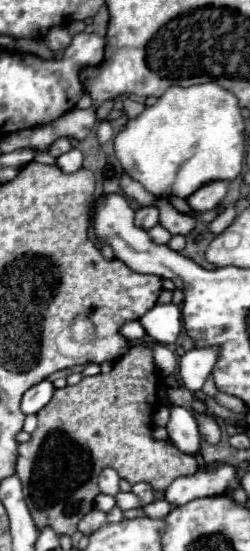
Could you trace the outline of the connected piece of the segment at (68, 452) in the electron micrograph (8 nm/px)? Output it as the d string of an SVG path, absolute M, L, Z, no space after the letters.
M140 345L132 347L120 359L116 359L110 373L84 377L78 385L56 389L50 403L36 413L38 427L32 433L32 441L18 445L16 475L22 481L26 505L38 529L50 525L58 535L74 535L78 529L78 521L94 507L94 497L100 493L96 479L104 467L122 471L122 479L126 479L130 485L140 481L152 485L154 501L160 501L164 497L166 487L176 477L190 475L198 469L196 459L188 453L182 453L172 441L152 439L154 409L156 409L156 367L152 351Z

